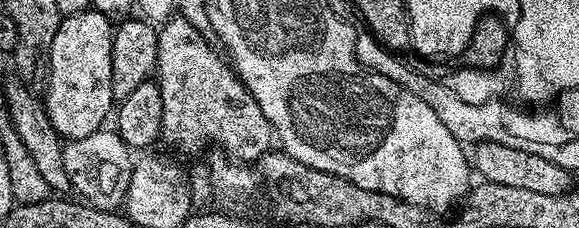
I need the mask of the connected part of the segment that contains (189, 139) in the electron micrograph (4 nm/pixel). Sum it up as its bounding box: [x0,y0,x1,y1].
[156,16,273,164]

